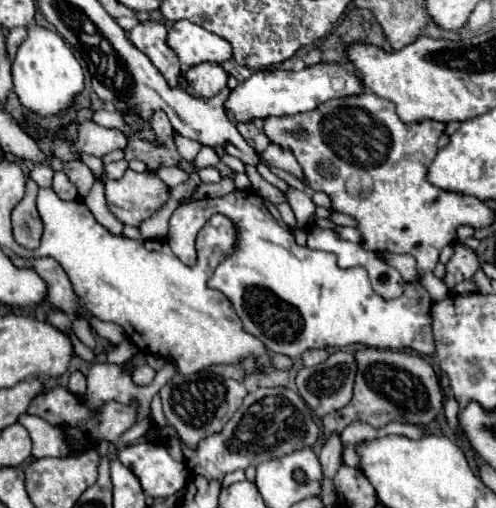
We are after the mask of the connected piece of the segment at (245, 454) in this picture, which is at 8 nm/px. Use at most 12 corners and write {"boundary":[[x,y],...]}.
{"boundary":[[258,387],[220,433],[180,445],[190,473],[312,447],[320,423],[288,387]]}

